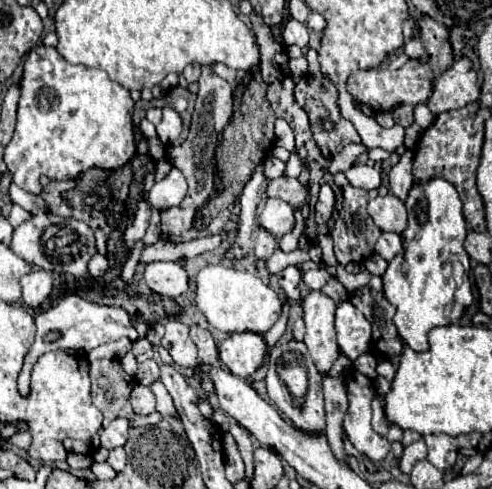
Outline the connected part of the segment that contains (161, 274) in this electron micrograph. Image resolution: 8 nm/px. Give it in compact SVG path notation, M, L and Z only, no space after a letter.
M149 262L143 278L153 292L169 298L187 290L187 274L179 262Z

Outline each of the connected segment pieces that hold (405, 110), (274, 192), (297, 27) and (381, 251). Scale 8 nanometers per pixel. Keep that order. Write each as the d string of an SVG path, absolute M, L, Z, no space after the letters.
M401 104L401 106L393 108L393 110L391 110L391 114L393 114L393 120L395 120L397 124L405 126L405 128L413 124L413 106L407 106L407 104Z
M281 176L281 178L269 182L269 196L273 196L273 198L281 198L281 200L289 202L291 206L301 208L303 202L305 202L307 196L309 196L309 190L307 190L305 186L301 186L299 180Z
M291 18L283 27L283 42L286 46L297 45L307 48L307 42L309 42L307 24Z
M383 232L375 244L375 252L385 260L391 260L401 250L403 250L403 240L401 240L401 234L397 232Z

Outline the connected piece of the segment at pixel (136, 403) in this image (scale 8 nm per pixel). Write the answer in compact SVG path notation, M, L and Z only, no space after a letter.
M137 384L133 388L133 392L131 392L131 404L133 404L135 414L147 416L147 414L155 412L155 398L153 398L153 392L147 386Z

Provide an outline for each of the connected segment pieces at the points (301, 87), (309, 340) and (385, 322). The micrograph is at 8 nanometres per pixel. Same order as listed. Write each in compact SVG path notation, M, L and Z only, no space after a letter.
M311 74L299 78L295 84L295 98L307 110L313 138L315 138L315 142L317 142L317 146L325 158L335 156L343 146L347 146L351 142L355 142L355 144L361 142L355 126L339 114L339 110L337 110L337 88L333 86L333 82L329 78L315 78Z
M313 290L303 298L303 310L305 310L305 344L309 348L311 358L315 360L315 366L321 374L327 374L333 362L339 358L339 346L335 340L335 326L333 326L333 314L337 304L327 298L321 290Z
M371 276L371 282L361 290L361 300L365 306L363 314L373 326L373 350L383 358L393 358L401 354L403 346L393 324L395 308L383 296L381 276Z

